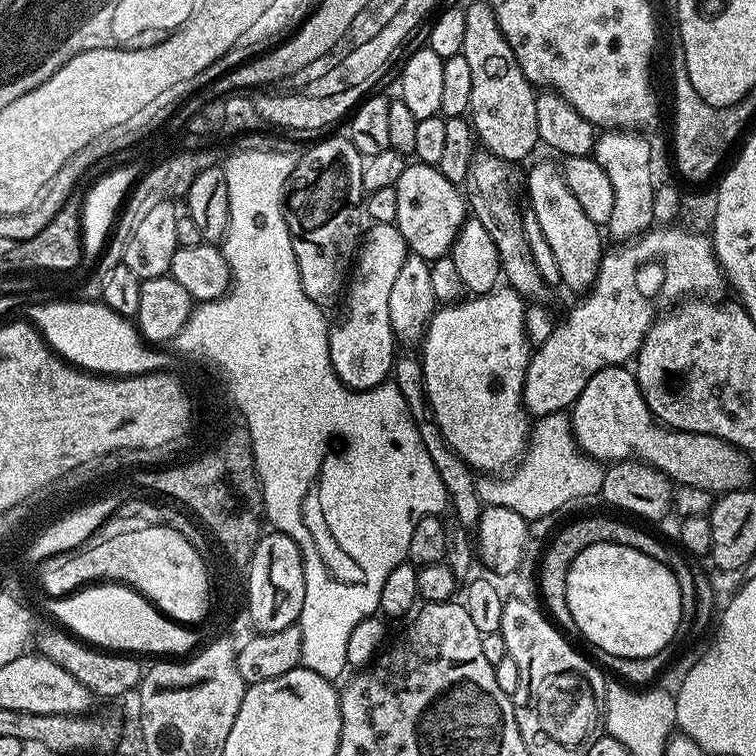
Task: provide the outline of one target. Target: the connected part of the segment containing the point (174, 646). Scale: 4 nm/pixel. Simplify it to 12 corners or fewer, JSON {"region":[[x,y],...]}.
{"region":[[98,582],[48,604],[104,650],[180,658],[201,629],[128,585]]}

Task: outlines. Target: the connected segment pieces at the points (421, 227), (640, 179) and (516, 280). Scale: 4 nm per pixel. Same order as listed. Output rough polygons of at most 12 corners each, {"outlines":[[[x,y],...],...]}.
{"outlines":[[[437,165],[402,171],[395,226],[408,251],[449,255],[466,219]],[[636,130],[601,131],[594,159],[614,186],[616,242],[654,224],[652,148]],[[473,151],[466,196],[490,230],[507,287],[547,301],[516,205],[522,176]]]}

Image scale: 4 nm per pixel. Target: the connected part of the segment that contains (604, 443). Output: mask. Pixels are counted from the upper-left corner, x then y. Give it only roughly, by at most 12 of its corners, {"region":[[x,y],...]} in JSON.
{"region":[[627,367],[572,405],[593,460],[639,460],[713,494],[751,485],[753,457],[669,430]]}

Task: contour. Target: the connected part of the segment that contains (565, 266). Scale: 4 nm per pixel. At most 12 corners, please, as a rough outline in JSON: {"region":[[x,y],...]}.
{"region":[[552,164],[526,172],[560,284],[596,281],[601,229]]}

